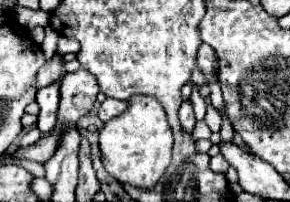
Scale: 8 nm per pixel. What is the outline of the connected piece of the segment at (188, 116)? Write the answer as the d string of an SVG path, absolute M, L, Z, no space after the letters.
M184 100L180 106L180 124L184 126L186 132L192 132L196 118L194 118L194 108L192 108L192 100Z

